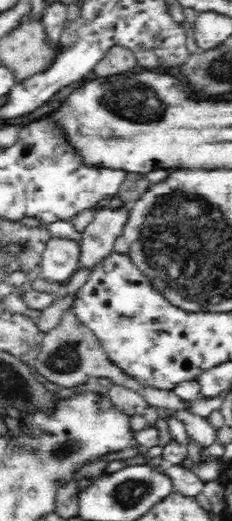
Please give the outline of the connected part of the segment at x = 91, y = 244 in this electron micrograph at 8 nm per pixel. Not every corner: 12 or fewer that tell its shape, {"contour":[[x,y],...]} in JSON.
{"contour":[[130,203],[97,207],[79,254],[90,268],[113,253]]}

